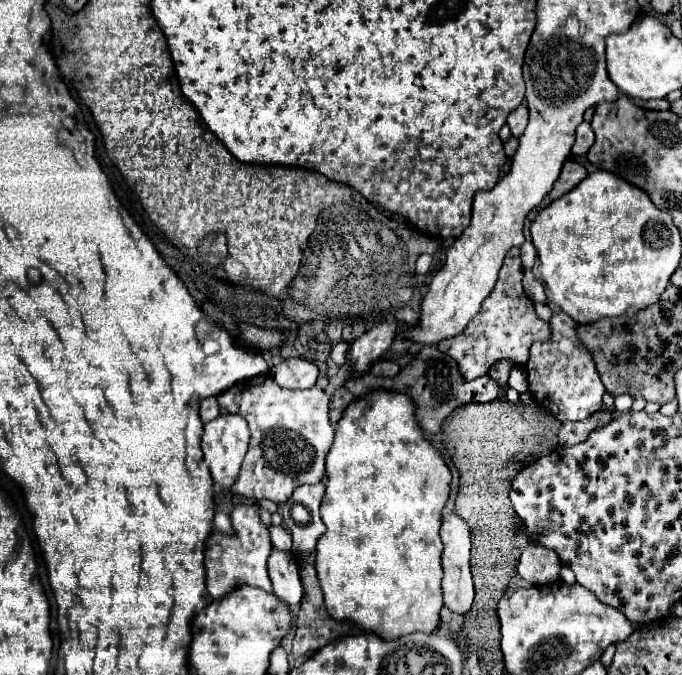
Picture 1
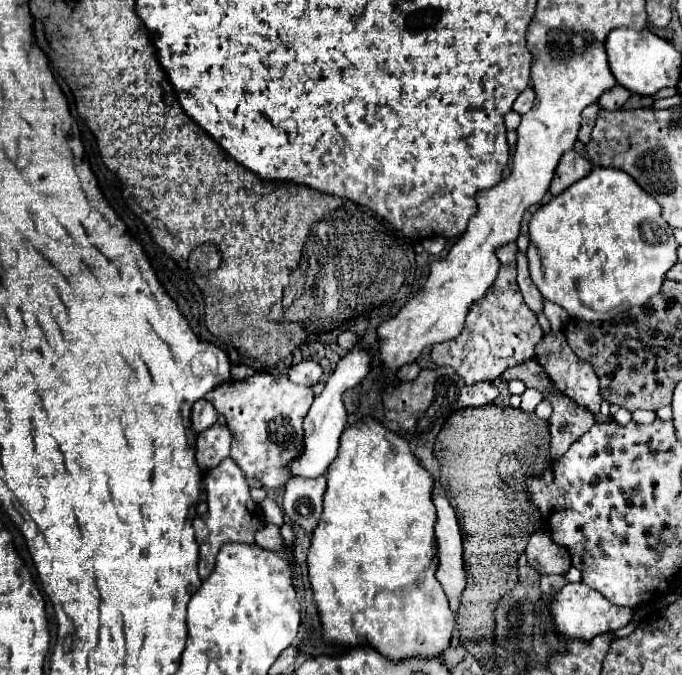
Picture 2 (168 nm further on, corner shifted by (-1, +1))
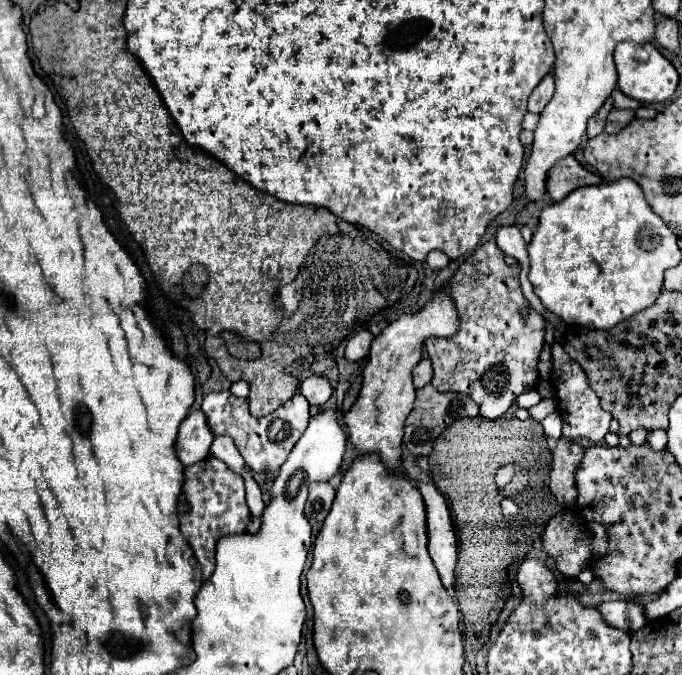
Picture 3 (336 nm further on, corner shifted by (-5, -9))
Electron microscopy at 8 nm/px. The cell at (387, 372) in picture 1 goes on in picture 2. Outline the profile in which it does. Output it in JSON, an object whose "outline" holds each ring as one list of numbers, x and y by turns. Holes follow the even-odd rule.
{"outline":[[416,362,414,364,406,364,406,366,398,368,398,380,410,382,410,380,414,380,418,376,418,372,420,372,420,366]]}

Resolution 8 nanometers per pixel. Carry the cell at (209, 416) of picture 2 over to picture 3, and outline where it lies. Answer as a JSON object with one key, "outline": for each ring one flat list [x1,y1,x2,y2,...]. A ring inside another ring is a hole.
{"outline":[[202,410,190,412,186,420,180,424,180,432,174,444,176,456,184,466,196,464,198,460,204,460,208,456,210,444,214,436,210,428,206,428,206,416,202,416]]}

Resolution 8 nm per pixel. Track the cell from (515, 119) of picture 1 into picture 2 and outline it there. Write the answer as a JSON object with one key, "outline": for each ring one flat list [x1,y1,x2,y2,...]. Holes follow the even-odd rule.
{"outline":[[526,88,526,90,516,98,512,110,518,112,520,116,524,116,524,114,532,108,532,102,534,102,534,90,532,90,532,88]]}

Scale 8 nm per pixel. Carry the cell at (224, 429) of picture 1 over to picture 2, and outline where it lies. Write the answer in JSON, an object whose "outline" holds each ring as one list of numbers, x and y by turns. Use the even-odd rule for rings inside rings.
{"outline":[[214,424,198,434,196,442,196,460,204,472,214,470,220,466,224,458,230,454,230,444,234,440,232,430,228,424]]}

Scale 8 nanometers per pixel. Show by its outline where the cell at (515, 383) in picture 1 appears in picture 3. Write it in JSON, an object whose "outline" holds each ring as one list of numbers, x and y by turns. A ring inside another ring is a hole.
{"outline":[[530,390,530,392,524,392,522,396,518,396,516,404,518,404,520,408,532,408,532,406,536,406,540,400,542,400,542,396,540,396,536,390]]}

